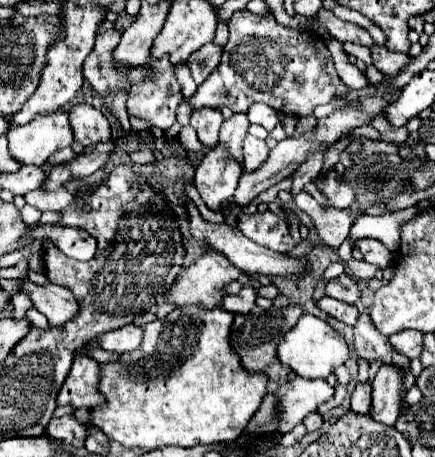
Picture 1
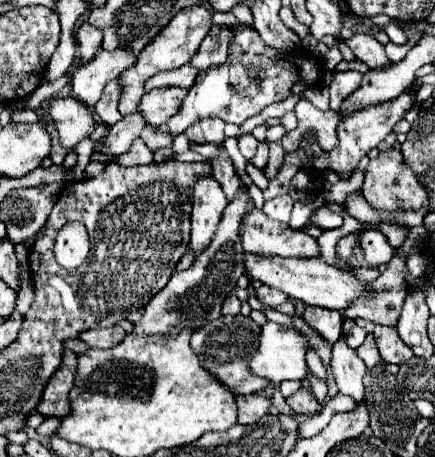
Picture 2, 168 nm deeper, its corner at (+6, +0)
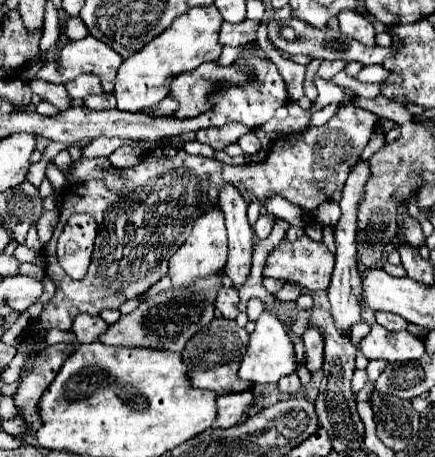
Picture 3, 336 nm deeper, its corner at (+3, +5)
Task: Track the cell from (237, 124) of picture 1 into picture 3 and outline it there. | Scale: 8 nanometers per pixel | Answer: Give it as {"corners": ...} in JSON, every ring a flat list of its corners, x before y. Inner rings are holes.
{"corners":[[226,184,220,190,218,200,226,216,226,228,228,228,226,272,234,280,236,288,240,288,240,284,250,274,250,264,252,264,252,230,246,218,248,204,244,202,240,190,232,184]]}

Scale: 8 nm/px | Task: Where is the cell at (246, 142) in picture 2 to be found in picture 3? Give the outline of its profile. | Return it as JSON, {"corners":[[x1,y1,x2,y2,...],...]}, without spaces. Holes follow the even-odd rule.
{"corners":[[248,132,244,134,244,138,240,138,240,148,244,150,244,154,256,154,260,150,260,140,256,138,254,132]]}

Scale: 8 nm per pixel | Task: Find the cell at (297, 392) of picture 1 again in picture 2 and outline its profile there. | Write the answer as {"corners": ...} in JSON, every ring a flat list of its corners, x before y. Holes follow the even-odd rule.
{"corners":[[237,395,235,397,237,403,237,423,241,425,251,425,257,419,261,419,263,415,267,415,271,401,263,395]]}

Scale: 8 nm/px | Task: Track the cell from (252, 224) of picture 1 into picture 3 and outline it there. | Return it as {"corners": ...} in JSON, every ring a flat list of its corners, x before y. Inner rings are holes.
{"corners":[[304,234,296,242,288,242,286,238,280,240,280,244,266,258,264,276,274,280,284,280,288,284,296,284,308,290,326,290,331,282,334,263,335,258,324,242,316,242]]}

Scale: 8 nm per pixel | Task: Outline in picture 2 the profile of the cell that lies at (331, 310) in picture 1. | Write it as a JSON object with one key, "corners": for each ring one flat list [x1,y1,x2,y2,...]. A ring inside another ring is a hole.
{"corners":[[307,307,303,319,309,327,313,327,327,343,335,343,341,337,341,319,339,311,329,311,323,307]]}

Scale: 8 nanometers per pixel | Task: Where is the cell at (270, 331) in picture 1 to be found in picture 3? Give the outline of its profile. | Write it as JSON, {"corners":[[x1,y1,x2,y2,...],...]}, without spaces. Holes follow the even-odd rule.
{"corners":[[214,318,208,326,198,330,186,344,182,356,184,362,190,366,190,380,196,388,214,390,216,394,230,394,230,392,242,392,252,390,252,382,244,382,238,378,240,358,244,358,244,350,248,348,250,334,246,328,240,328,236,320,226,318]]}

